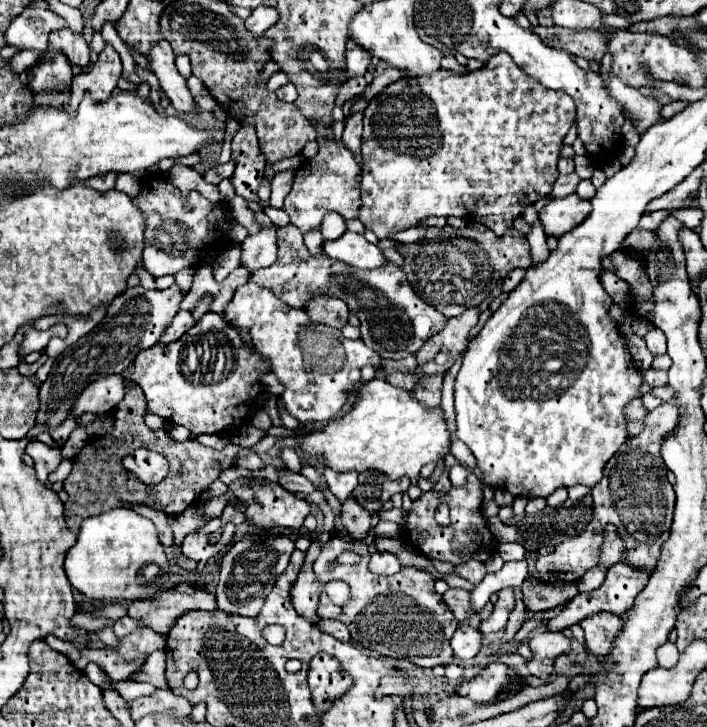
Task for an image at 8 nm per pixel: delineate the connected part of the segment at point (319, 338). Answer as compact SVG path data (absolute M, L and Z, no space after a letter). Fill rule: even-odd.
M253 282L243 284L235 292L223 314L235 328L241 328L251 336L251 342L261 356L269 358L273 374L285 384L281 400L287 412L299 422L327 422L335 418L347 400L347 392L353 392L361 382L361 368L365 364L379 366L381 362L377 352L367 348L363 340L349 340L341 330L311 322L305 310L285 306L271 290L257 288Z

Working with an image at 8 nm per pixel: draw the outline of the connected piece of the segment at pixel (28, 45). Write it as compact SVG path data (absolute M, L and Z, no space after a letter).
M27 8L7 30L7 44L19 50L47 50L47 38L53 30L67 28L67 22L51 10Z

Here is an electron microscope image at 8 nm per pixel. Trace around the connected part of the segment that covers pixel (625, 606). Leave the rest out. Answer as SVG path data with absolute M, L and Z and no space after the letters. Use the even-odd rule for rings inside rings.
M617 562L609 568L607 572L607 580L593 592L587 594L577 594L563 610L559 616L555 616L553 620L549 620L549 624L545 626L549 632L563 632L567 628L571 628L573 624L581 624L585 618L597 614L597 612L611 612L617 616L623 616L625 610L629 610L637 598L637 594L645 588L645 582L649 580L651 572L649 570L637 570L633 566L623 566L623 562Z

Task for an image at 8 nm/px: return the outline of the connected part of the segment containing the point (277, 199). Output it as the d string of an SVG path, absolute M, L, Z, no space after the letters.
M287 170L287 172L275 174L271 178L271 198L269 198L269 206L283 208L283 200L289 194L291 184L293 184L293 174L295 174L295 170Z

